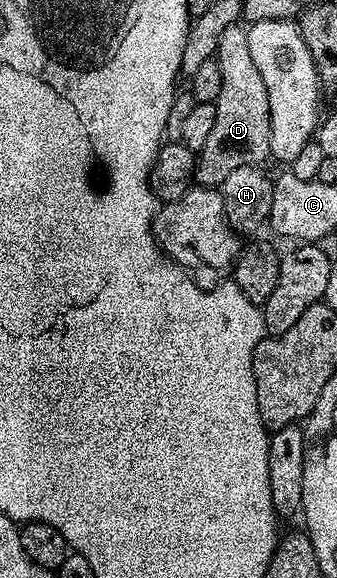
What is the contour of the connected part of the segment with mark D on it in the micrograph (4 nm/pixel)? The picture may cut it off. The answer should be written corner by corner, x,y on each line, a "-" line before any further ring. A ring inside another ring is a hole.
241,24
228,26
220,35
216,60
220,67
220,95
214,100
216,107
216,124
208,135
208,143
196,154
194,180
202,187
220,187
236,167
258,165
270,157
270,108
268,107
268,87
264,87
264,79
260,70
252,60
248,51
248,35

